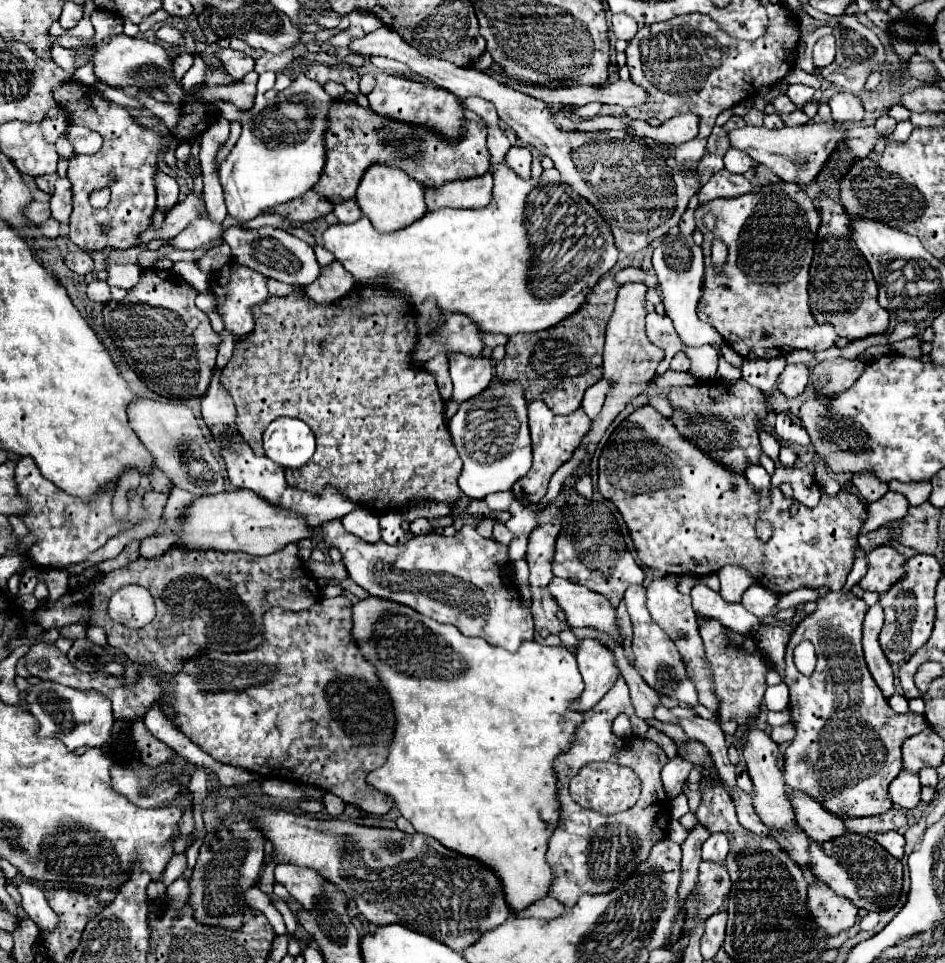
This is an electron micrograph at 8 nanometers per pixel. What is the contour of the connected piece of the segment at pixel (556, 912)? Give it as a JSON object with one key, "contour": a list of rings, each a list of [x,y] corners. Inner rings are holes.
{"contour":[[[546,896],[544,900],[532,904],[530,908],[518,912],[516,916],[530,916],[530,918],[542,918],[542,920],[554,920],[554,918],[560,918],[562,914],[566,914],[568,908],[564,908],[558,900]]]}

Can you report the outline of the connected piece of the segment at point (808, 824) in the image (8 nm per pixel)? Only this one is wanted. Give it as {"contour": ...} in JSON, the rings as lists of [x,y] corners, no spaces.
{"contour":[[[792,792],[790,800],[798,824],[804,828],[812,842],[828,842],[830,838],[838,838],[838,834],[848,834],[846,826],[842,826],[842,820],[826,812],[822,804],[816,802],[814,798],[800,792]]]}

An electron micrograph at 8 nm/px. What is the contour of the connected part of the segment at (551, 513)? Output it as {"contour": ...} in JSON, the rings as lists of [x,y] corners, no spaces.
{"contour":[[[562,492],[546,510],[538,514],[538,524],[562,518],[562,534],[556,542],[552,572],[558,578],[578,582],[598,594],[604,594],[616,608],[632,584],[644,582],[644,570],[634,562],[626,542],[618,530],[610,502],[590,502],[578,492]]]}

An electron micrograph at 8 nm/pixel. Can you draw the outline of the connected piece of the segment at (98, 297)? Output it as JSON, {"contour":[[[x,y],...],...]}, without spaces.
{"contour":[[[94,278],[90,284],[88,284],[88,298],[92,300],[92,302],[100,302],[100,304],[108,304],[110,300],[112,300],[112,296],[110,296],[110,286],[108,286],[108,282],[102,282],[102,280],[98,280],[98,278]]]}

